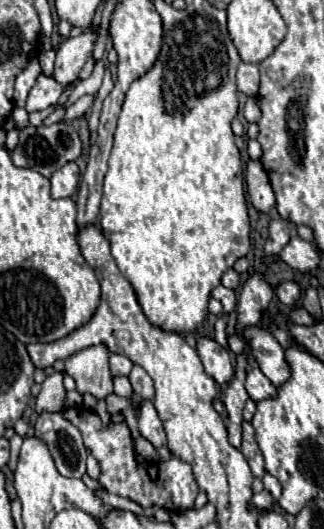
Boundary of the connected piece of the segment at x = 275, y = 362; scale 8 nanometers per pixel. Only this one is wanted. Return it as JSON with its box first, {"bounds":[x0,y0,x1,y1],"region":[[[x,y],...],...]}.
{"bounds":[243,326,291,386],"region":[[[253,326],[253,328],[243,330],[243,338],[249,342],[251,352],[253,352],[255,360],[259,362],[261,372],[275,386],[281,386],[283,382],[289,380],[291,368],[287,366],[285,350],[281,348],[281,344],[269,332],[261,330],[259,326]]]}

